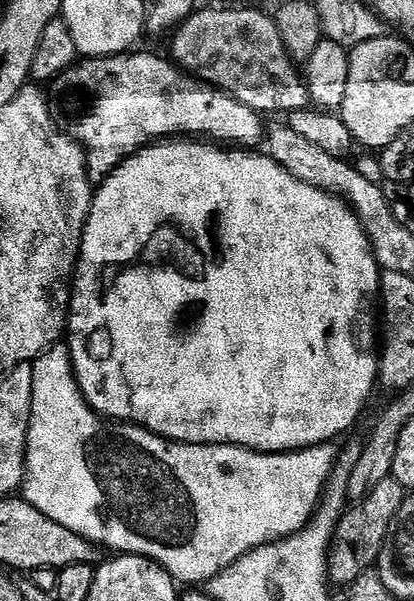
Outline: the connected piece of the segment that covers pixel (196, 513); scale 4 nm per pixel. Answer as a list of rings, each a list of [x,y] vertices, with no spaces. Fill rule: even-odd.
[[[58,344],[52,350],[46,350],[32,363],[32,367],[33,411],[29,421],[29,444],[25,449],[23,497],[32,506],[39,508],[43,516],[51,516],[55,524],[63,524],[63,528],[71,528],[71,532],[83,536],[88,542],[96,542],[98,547],[110,546],[113,552],[139,554],[153,562],[158,562],[178,584],[184,584],[184,582],[208,584],[217,574],[224,572],[244,554],[260,546],[280,542],[282,538],[291,537],[292,534],[298,533],[313,521],[328,478],[336,464],[338,451],[332,445],[312,446],[306,450],[291,450],[287,454],[264,454],[242,446],[196,446],[190,442],[171,442],[167,438],[162,438],[160,434],[152,434],[151,431],[132,424],[109,424],[106,425],[109,427],[106,428],[105,434],[101,434],[103,419],[91,409],[81,394],[81,389],[77,386],[77,377],[73,374],[73,362],[69,359],[69,351],[64,345]]]

